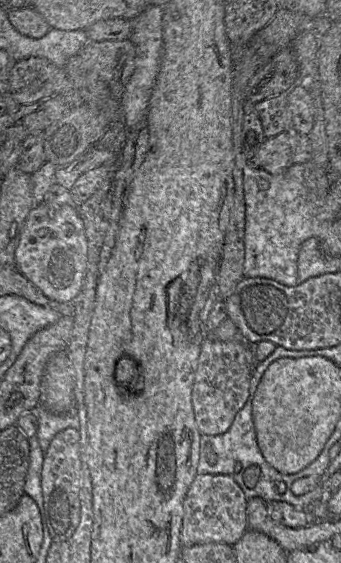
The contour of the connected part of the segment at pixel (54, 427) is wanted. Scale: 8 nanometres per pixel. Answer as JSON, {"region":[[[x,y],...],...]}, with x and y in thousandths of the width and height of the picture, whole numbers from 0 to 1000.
{"region":[[[114,718],[91,732],[103,734],[111,746],[111,764],[103,778],[114,783],[126,803],[135,803],[144,796],[150,783],[167,769],[196,760],[235,762],[235,739],[229,744],[226,730],[173,737],[147,732],[129,721]]]}

